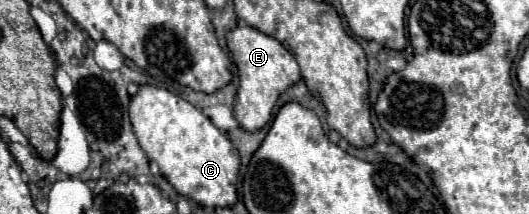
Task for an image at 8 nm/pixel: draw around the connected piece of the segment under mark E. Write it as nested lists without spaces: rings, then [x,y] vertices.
[[[237,25],[235,29],[231,29],[225,35],[225,39],[227,39],[227,47],[233,55],[233,61],[239,69],[239,89],[235,95],[233,115],[243,129],[257,131],[269,123],[279,95],[289,85],[293,85],[295,81],[301,79],[299,65],[297,65],[295,57],[275,37],[269,37],[249,25]]]

